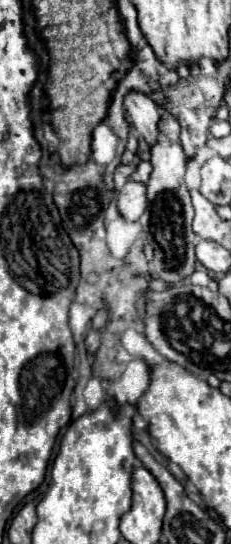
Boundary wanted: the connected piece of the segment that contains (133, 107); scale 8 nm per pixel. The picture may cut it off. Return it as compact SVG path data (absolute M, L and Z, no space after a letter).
M131 92L125 96L125 110L131 120L131 126L139 130L141 136L151 146L155 146L159 142L159 120L161 120L159 106L153 100L149 100L149 96Z

